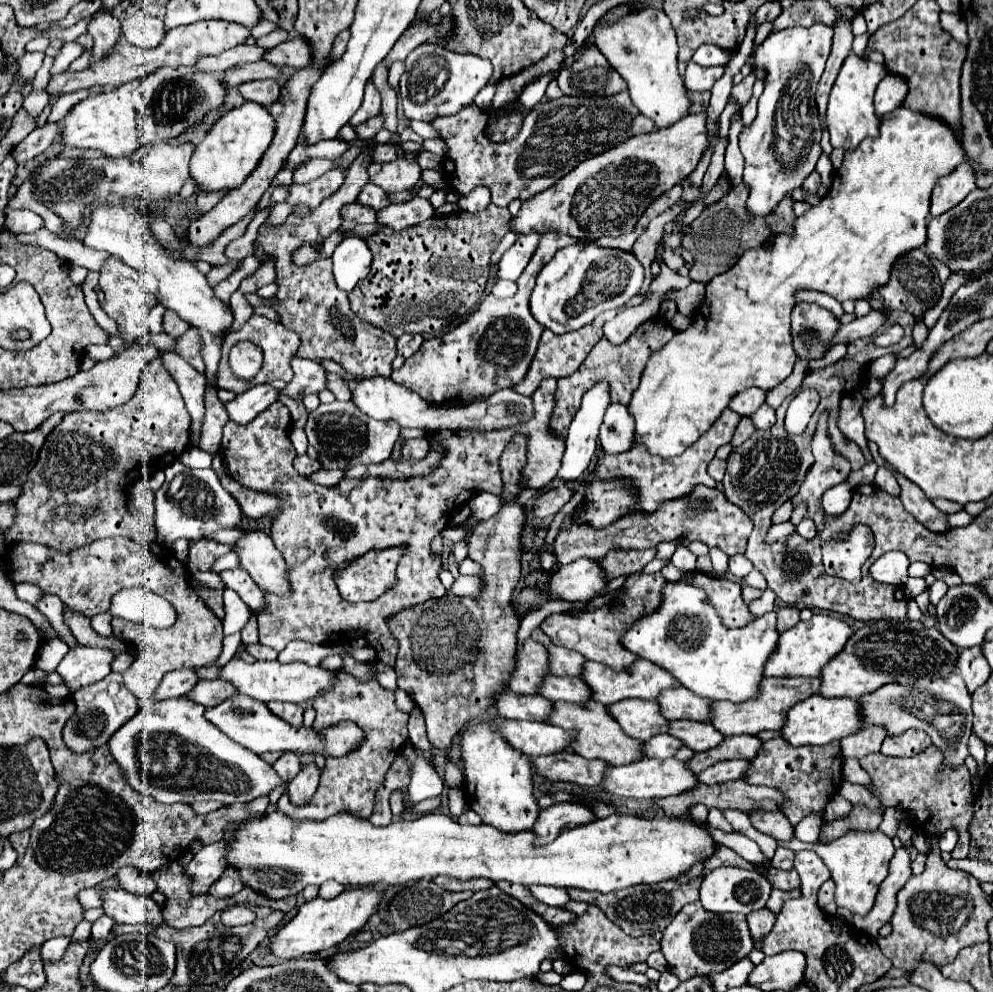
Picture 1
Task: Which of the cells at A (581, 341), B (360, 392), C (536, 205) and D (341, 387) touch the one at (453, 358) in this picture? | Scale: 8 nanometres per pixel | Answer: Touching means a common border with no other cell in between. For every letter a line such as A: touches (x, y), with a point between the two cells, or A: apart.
A: touches (531, 360)
B: touches (411, 391)
C: touches (562, 232)
D: apart

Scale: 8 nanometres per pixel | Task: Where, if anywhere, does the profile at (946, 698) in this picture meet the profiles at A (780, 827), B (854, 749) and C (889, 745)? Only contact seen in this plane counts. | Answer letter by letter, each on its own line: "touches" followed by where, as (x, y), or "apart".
A: apart
B: touches (878, 726)
C: touches (913, 729)

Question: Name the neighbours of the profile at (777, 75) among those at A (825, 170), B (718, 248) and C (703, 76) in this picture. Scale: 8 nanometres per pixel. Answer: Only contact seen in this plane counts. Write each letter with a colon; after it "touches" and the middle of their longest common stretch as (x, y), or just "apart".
A: touches (817, 160)
B: touches (750, 211)
C: apart

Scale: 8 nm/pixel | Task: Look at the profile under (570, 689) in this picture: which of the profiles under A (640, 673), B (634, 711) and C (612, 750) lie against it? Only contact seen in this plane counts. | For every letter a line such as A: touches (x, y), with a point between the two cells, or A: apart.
A: touches (588, 686)
B: apart
C: touches (572, 702)

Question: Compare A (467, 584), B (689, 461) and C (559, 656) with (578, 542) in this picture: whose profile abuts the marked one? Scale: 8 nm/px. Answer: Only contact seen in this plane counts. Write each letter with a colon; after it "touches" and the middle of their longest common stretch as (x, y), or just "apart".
A: apart
B: touches (673, 499)
C: apart

